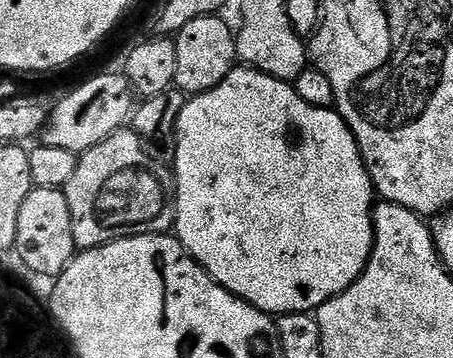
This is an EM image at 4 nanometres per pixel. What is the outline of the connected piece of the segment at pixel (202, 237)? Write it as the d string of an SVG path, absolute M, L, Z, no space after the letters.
M236 67L220 85L213 87L204 93L196 93L188 100L187 105L181 111L181 115L177 119L177 127L175 128L175 159L173 162L173 176L175 179L175 223L173 226L174 236L185 247L187 252L198 265L205 270L211 278L221 287L225 287L225 291L229 291L233 295L237 295L241 299L245 299L245 303L249 303L253 307L257 307L262 313L268 315L286 315L289 313L309 313L314 314L325 303L329 303L329 299L333 299L337 295L341 295L346 291L353 282L360 277L365 271L365 267L371 261L371 252L375 246L375 207L377 204L377 194L375 184L371 182L369 171L363 162L363 156L359 150L357 139L353 135L353 131L345 123L338 111L334 108L318 109L309 103L305 103L305 99L301 99L301 95L297 95L294 84L286 81L278 81L269 75L265 75L261 71L250 67Z

